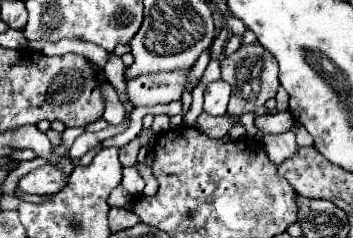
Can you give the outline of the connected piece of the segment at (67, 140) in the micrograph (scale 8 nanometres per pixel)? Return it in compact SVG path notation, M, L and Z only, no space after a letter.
M83 127L66 128L62 133L62 143L58 148L54 148L53 152L58 156L64 156L72 146L75 138L85 131Z

